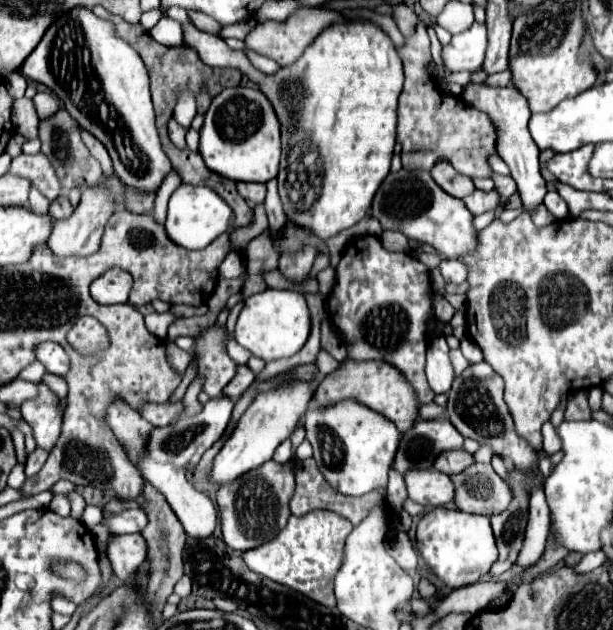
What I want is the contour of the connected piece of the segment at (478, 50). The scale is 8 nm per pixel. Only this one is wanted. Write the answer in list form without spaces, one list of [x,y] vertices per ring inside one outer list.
[[[473,23],[471,29],[453,35],[451,43],[443,47],[443,61],[445,67],[453,73],[457,71],[475,71],[485,61],[487,51],[487,25],[485,23]]]

